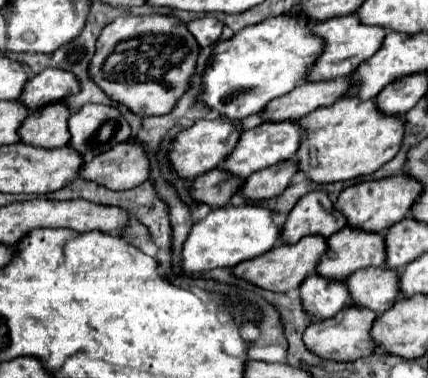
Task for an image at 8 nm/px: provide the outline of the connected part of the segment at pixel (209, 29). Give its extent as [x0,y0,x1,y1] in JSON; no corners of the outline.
[188,17,224,47]

